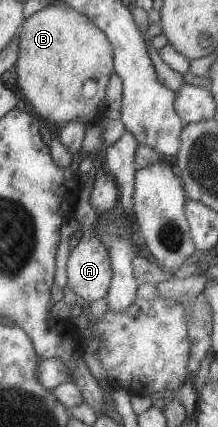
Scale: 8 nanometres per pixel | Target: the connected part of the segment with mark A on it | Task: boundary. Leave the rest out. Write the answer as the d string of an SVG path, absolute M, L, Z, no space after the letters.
M84 196L78 198L73 217L76 218L81 225L82 238L80 239L78 246L70 252L68 258L67 285L74 293L76 293L76 295L80 295L82 299L85 299L87 303L90 303L94 300L101 300L107 296L113 276L111 259L109 256L109 249L102 241L97 230L99 213L89 202L89 199Z

